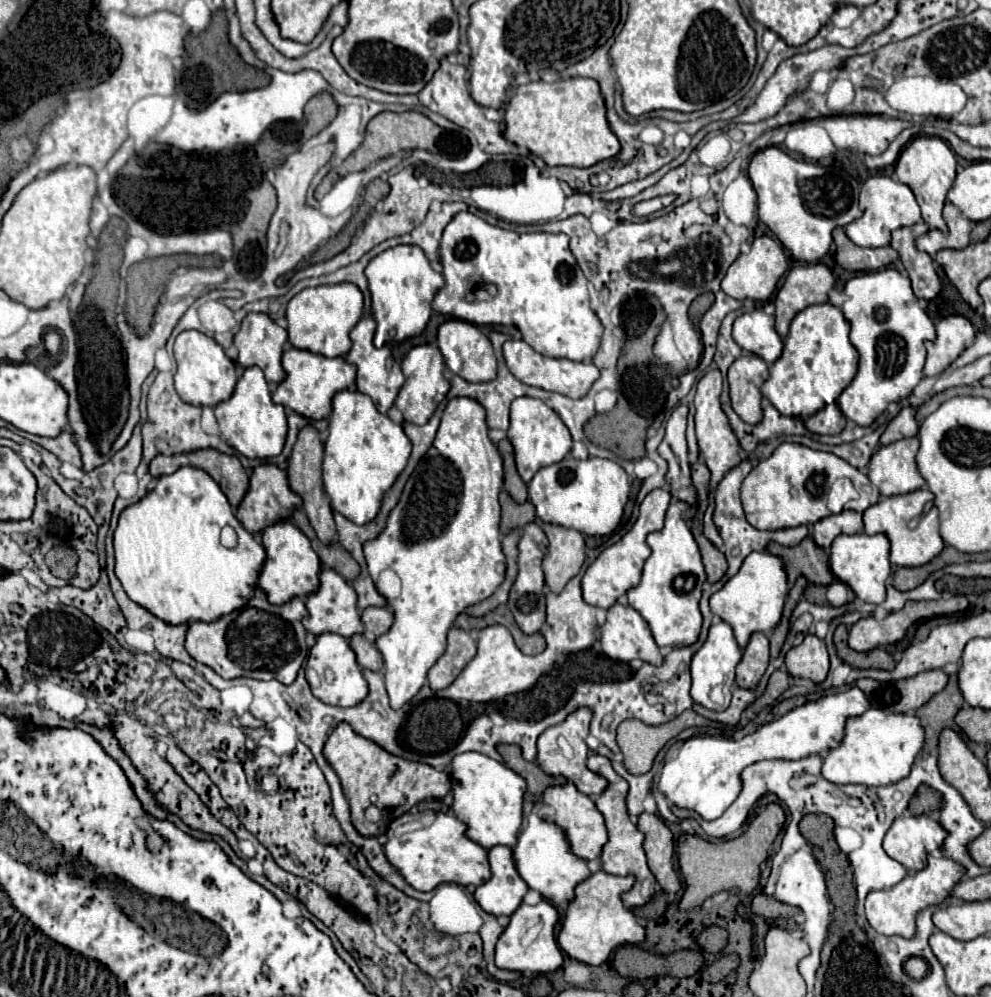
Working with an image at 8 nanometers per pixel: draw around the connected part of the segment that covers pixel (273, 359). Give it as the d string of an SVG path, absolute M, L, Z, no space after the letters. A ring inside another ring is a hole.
M249 313L239 333L233 339L237 347L237 365L239 367L261 367L269 383L281 383L285 371L281 367L281 353L287 341L287 331L275 325L269 315Z

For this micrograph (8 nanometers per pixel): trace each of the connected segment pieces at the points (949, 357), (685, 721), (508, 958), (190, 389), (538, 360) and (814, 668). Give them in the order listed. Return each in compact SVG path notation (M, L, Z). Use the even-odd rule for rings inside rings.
M949 315L939 319L936 327L937 339L927 345L925 375L941 375L971 343L975 327L961 315Z
M683 711L673 721L657 727L649 727L637 719L623 721L619 725L619 749L625 755L625 767L637 775L647 773L667 741L677 737L687 727L703 725L711 725L711 721L693 711Z
M541 901L537 905L521 903L511 915L509 925L495 947L495 965L507 971L533 971L533 973L553 973L563 965L563 953L555 939L555 927L559 923L557 909Z
M183 331L177 335L173 349L177 359L175 389L185 403L195 407L215 407L233 395L237 383L237 367L211 337L199 331Z
M509 339L503 345L503 357L505 357L505 363L507 363L509 371L521 383L533 385L533 387L541 387L541 389L547 389L547 391L555 391L555 393L567 395L571 399L583 397L591 389L591 385L597 381L597 377L599 377L599 369L593 363L577 363L577 361L569 361L569 359L543 357L521 339Z
M815 635L805 637L805 641L793 647L785 655L785 667L789 675L811 679L813 683L823 683L829 671L829 653L825 641Z

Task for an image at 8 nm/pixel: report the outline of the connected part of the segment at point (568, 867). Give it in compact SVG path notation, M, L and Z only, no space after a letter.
M535 803L535 807L531 809L527 817L527 827L519 833L519 841L513 849L517 871L523 877L523 881L529 885L529 889L539 891L553 905L571 903L575 899L575 887L583 883L591 875L591 871L587 867L587 861L571 851L567 833L557 823L545 821L537 815L539 804L542 803Z

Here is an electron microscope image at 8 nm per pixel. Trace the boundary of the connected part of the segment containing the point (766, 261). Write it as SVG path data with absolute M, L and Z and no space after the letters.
M763 235L757 237L751 243L751 251L745 255L739 255L733 265L729 267L729 271L725 273L723 281L721 281L721 289L733 297L733 299L753 299L753 301L767 301L771 299L773 291L777 289L777 281L781 279L781 275L787 271L787 259L783 253L783 247L773 241L771 237Z

